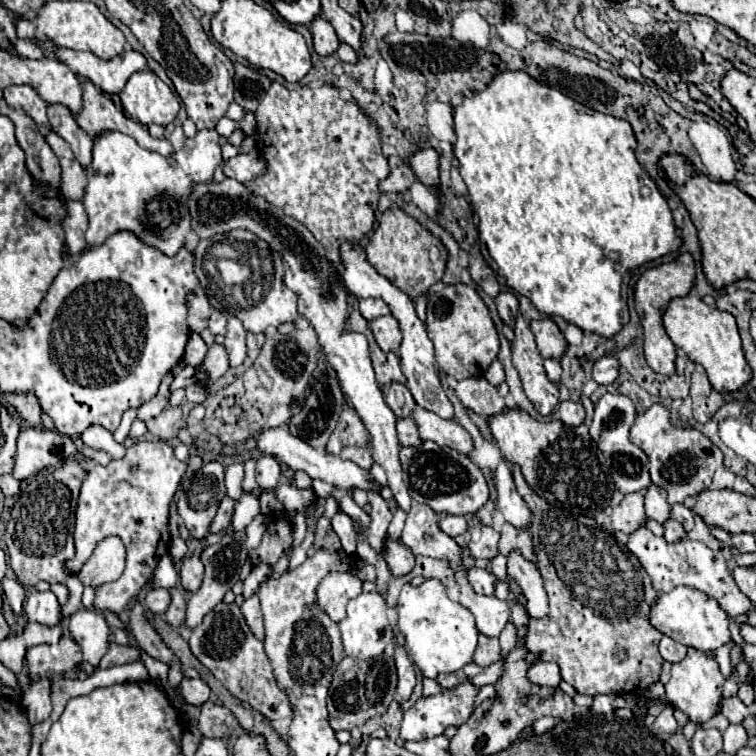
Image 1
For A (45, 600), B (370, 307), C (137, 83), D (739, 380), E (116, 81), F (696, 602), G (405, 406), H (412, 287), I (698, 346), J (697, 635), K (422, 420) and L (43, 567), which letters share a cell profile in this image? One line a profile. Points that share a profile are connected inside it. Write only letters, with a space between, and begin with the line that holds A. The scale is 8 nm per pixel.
A
B
C
D I
E
F J
G
H
K
L

